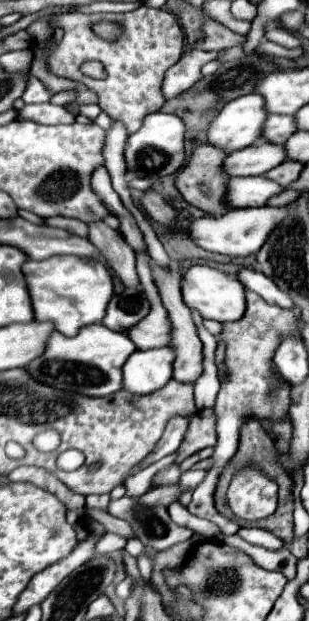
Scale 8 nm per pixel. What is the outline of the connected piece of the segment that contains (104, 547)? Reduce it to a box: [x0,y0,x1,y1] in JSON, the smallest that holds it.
[95,533,127,555]

